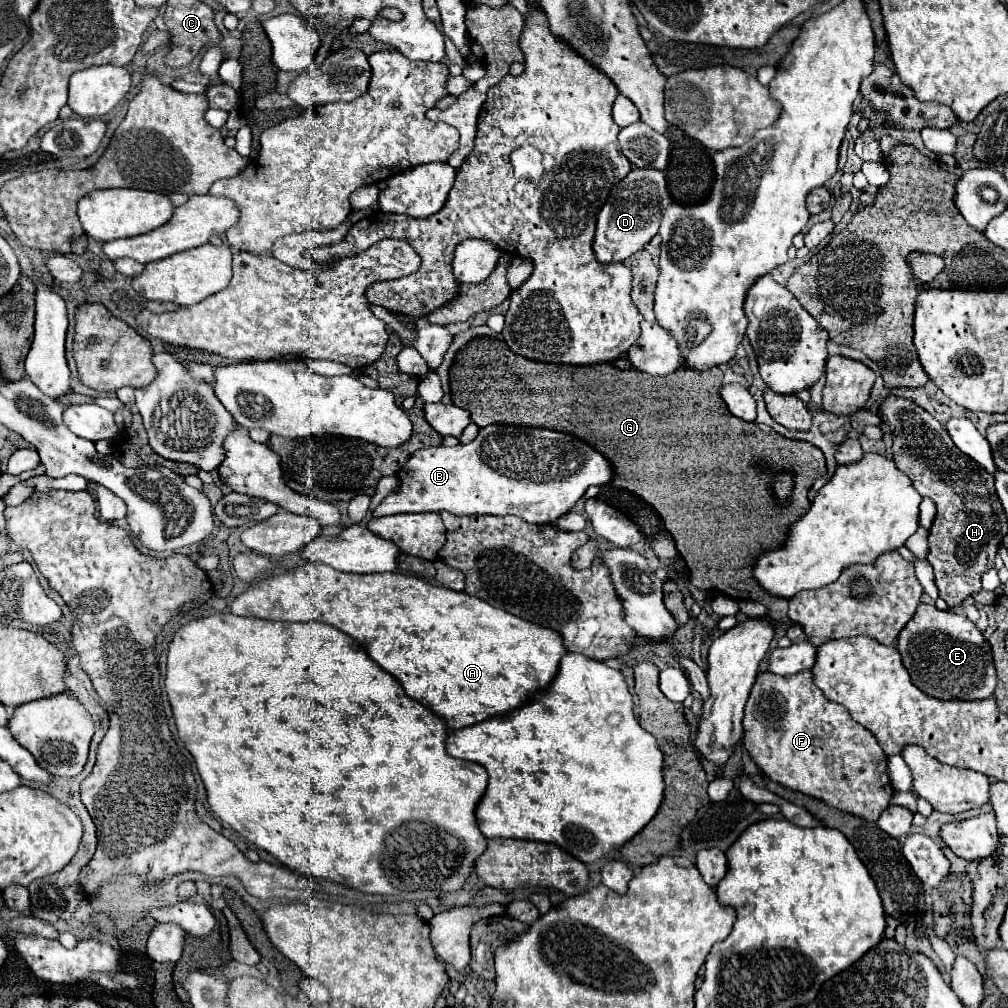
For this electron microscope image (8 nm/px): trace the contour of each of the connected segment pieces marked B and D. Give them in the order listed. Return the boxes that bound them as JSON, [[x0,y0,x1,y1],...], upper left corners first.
[[373,424,613,524],[593,168,671,262]]

